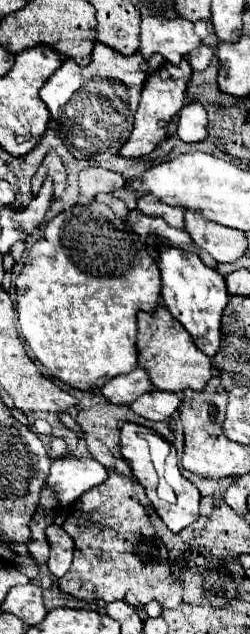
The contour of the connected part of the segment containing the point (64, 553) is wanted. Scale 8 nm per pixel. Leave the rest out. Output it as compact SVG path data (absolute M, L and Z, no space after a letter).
M50 525L46 529L46 535L48 535L48 543L50 543L48 569L52 571L54 577L64 577L72 563L74 539L60 525Z

